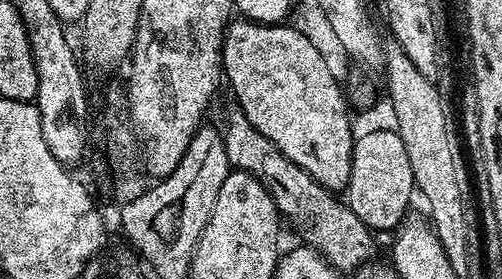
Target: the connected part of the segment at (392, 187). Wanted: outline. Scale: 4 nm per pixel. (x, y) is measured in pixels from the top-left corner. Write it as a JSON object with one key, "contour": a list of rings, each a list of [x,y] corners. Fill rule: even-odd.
{"contour":[[[392,127],[373,128],[356,137],[351,154],[351,178],[343,190],[343,199],[349,209],[374,233],[392,233],[401,227],[410,215],[409,203],[415,200],[415,185],[411,158],[407,158],[407,146]]]}

